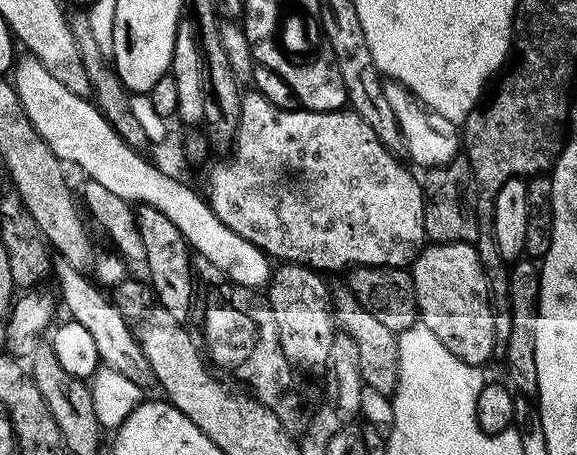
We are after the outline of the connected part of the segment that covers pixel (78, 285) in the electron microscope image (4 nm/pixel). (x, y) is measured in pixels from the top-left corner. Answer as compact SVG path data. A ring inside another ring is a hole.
M56 258L53 263L53 275L59 278L59 291L63 294L63 303L72 320L80 322L93 337L97 345L97 353L102 366L109 369L117 369L117 373L129 377L141 388L150 389L156 386L155 374L141 349L136 332L131 332L127 324L128 316L118 306L115 307L102 295L104 292L88 276L73 269L69 261L63 258ZM127 318L127 319L126 319Z

